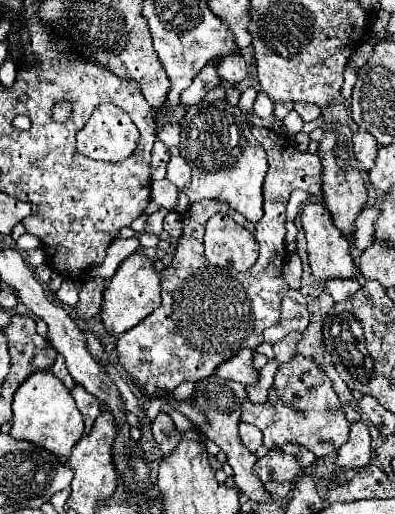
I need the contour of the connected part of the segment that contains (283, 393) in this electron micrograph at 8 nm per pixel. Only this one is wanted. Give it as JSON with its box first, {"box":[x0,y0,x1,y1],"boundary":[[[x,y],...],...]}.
{"box":[241,354,349,456],"boundary":[[[297,354],[291,362],[281,364],[275,374],[275,386],[279,392],[277,404],[251,404],[245,400],[241,414],[241,422],[251,422],[263,432],[263,444],[269,450],[281,448],[283,444],[301,444],[315,456],[325,456],[347,442],[349,422],[341,402],[331,380],[311,360]]]}

